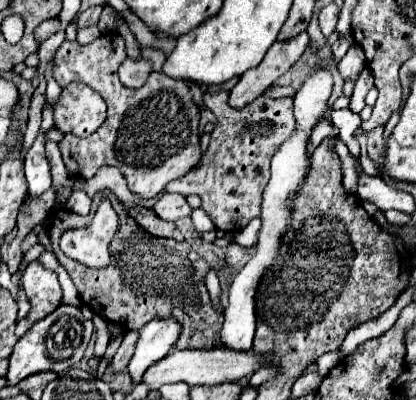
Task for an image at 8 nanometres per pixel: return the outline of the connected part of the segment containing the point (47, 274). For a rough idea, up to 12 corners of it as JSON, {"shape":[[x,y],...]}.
{"shape":[[32,260],[22,284],[32,304],[16,324],[22,338],[62,304],[58,274]]}

